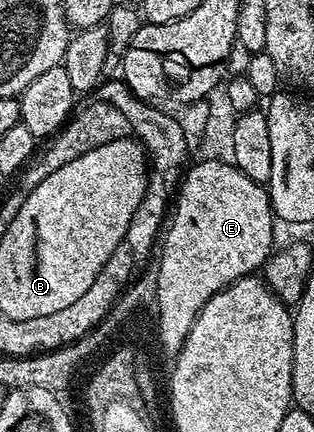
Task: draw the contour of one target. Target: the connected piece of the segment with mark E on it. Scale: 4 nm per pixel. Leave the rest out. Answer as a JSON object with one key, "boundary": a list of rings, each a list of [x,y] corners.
{"boundary":[[[200,160],[195,164],[188,166],[178,187],[174,209],[158,250],[161,267],[156,272],[159,305],[157,320],[160,324],[154,329],[154,334],[162,336],[162,350],[168,356],[180,353],[182,344],[186,344],[186,336],[190,336],[190,328],[194,328],[194,320],[215,294],[240,278],[255,275],[274,253],[272,237],[276,234],[277,223],[274,221],[272,201],[267,189],[261,183],[250,180],[250,176],[246,176],[231,161]]]}

